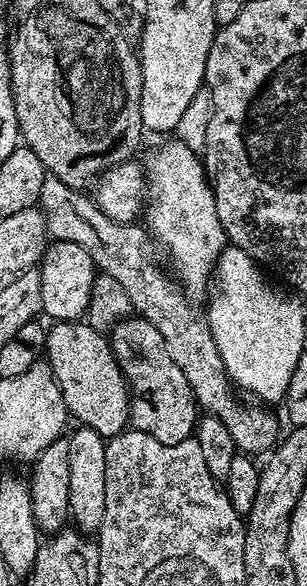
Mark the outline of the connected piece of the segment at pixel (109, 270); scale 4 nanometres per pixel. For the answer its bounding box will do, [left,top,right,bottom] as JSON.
[39,176,282,456]

